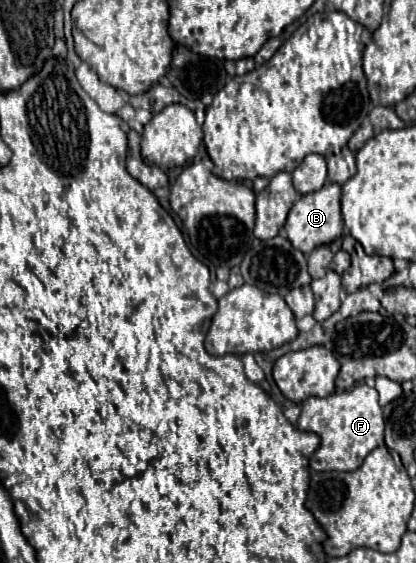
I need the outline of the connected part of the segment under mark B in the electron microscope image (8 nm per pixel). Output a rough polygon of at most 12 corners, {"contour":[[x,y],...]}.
{"contour":[[340,185],[302,195],[284,229],[304,255],[342,237]]}

